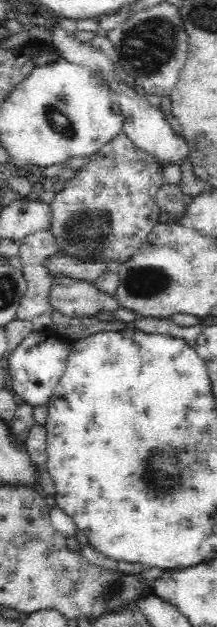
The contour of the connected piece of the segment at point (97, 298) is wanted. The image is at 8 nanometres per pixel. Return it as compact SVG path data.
M55 276L49 293L51 310L77 318L95 316L99 311L114 313L120 306L115 297L100 291L91 281Z

